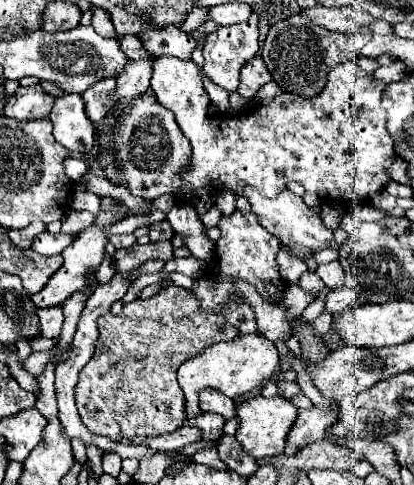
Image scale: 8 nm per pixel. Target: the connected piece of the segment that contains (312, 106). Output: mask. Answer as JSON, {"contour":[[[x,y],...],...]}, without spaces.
{"contour":[[[158,57],[154,63],[152,75],[152,91],[158,101],[170,109],[180,125],[180,131],[192,145],[192,161],[188,169],[184,169],[184,189],[176,189],[172,197],[178,203],[194,205],[200,197],[196,197],[196,189],[228,189],[236,197],[242,197],[238,185],[252,185],[264,193],[264,197],[276,197],[276,193],[284,191],[290,181],[300,183],[306,191],[316,193],[320,199],[336,203],[336,201],[366,201],[370,195],[382,191],[390,179],[388,167],[394,157],[394,141],[386,131],[384,109],[380,107],[380,97],[384,83],[374,81],[372,73],[364,73],[356,59],[350,59],[328,73],[326,87],[318,97],[304,99],[292,93],[282,93],[274,97],[270,103],[260,105],[254,111],[242,113],[208,113],[208,93],[200,83],[200,69],[194,61],[182,61],[174,57]]]}

